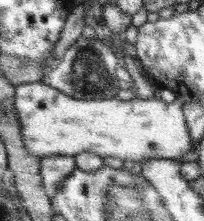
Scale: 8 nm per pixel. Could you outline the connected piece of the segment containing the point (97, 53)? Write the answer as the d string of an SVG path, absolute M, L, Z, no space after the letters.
M79 37L60 58L59 62L41 79L47 84L71 98L77 99L108 99L115 98L123 86L117 78L117 70L121 61L113 53L113 49L96 39Z

